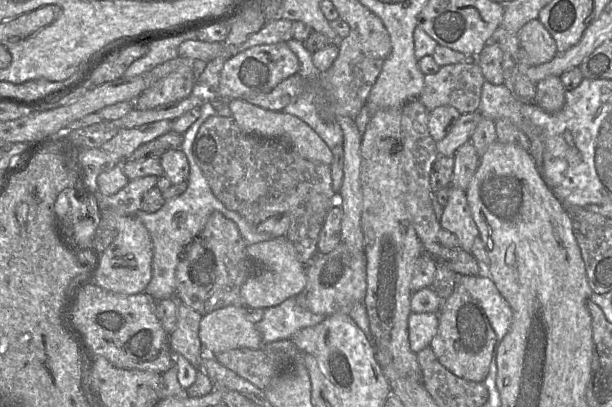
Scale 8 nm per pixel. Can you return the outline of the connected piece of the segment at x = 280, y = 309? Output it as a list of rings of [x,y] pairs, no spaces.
[[[297,296],[265,309],[260,322],[254,323],[265,344],[291,339],[298,331],[319,324],[326,316],[312,313],[297,303]]]

